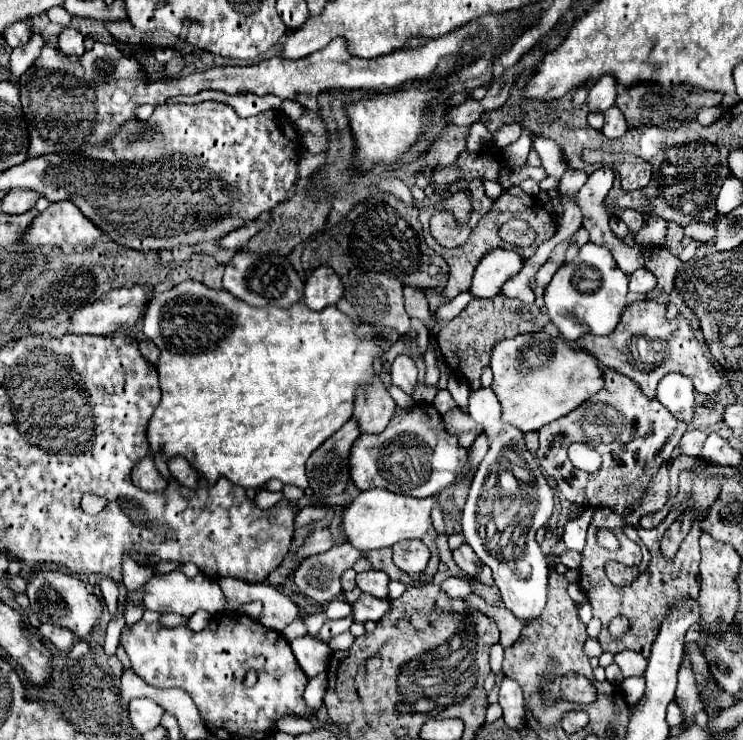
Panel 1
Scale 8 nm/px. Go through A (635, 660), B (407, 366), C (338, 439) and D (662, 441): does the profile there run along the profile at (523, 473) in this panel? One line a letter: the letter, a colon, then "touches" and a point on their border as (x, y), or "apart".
A: apart
B: apart
C: apart
D: touches (541, 469)

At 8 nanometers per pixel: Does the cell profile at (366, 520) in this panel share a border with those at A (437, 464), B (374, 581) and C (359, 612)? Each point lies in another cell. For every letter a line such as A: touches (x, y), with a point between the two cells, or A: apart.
A: touches (399, 493)
B: apart
C: apart

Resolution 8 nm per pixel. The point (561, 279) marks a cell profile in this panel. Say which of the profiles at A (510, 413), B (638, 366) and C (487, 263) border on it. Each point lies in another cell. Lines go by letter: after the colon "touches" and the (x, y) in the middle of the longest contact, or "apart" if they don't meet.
A: touches (566, 340)
B: touches (618, 322)
C: apart

